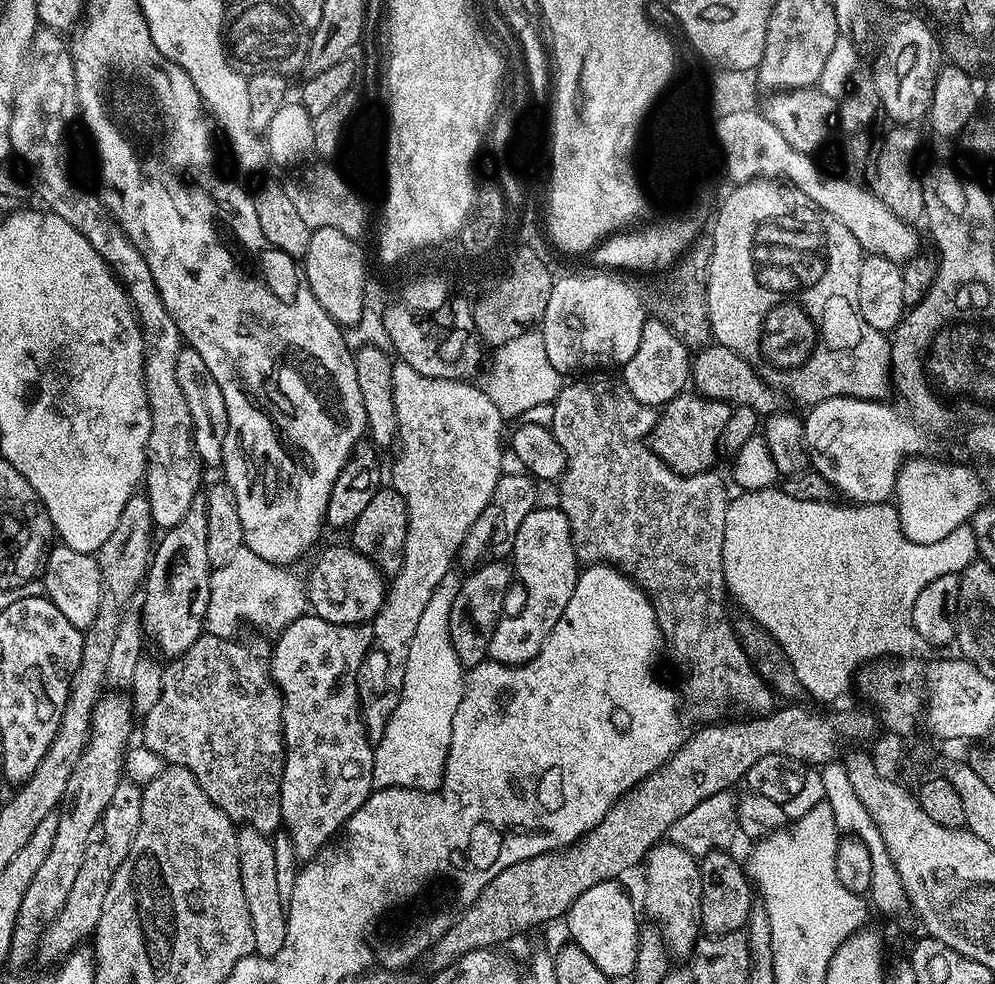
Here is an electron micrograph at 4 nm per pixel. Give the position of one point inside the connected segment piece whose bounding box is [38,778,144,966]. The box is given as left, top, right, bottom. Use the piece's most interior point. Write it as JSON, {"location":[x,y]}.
{"location":[110,841]}

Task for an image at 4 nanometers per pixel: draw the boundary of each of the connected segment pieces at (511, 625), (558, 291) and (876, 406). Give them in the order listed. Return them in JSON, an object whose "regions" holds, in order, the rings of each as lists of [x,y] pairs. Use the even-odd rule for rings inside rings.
{"regions":[[[[538,506],[526,514],[522,526],[518,526],[510,560],[519,583],[521,580],[528,591],[528,597],[524,600],[524,609],[517,616],[508,614],[500,619],[490,638],[488,655],[501,664],[525,664],[542,650],[558,618],[562,618],[562,610],[566,610],[570,594],[574,594],[578,561],[566,514],[556,506]]],[[[604,275],[608,276],[564,276],[552,285],[542,331],[546,355],[554,370],[562,374],[588,363],[622,366],[630,362],[634,350],[638,350],[646,304],[626,281],[619,280],[619,275]]],[[[839,396],[838,398],[830,398],[823,400],[817,404],[811,405],[807,409],[808,416],[803,417],[804,422],[804,447],[808,450],[808,462],[811,471],[817,472],[826,480],[829,486],[836,488],[845,496],[845,501],[851,502],[853,505],[857,504],[882,504],[885,503],[895,493],[896,490],[896,475],[900,472],[900,467],[903,466],[905,460],[927,453],[927,448],[932,448],[936,444],[936,436],[924,424],[919,424],[916,420],[911,420],[908,416],[903,416],[894,405],[888,404],[884,400],[859,400],[853,396]]]]}

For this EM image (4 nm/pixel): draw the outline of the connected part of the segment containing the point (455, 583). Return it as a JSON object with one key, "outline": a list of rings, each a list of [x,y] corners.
{"outline":[[[450,571],[438,582],[438,590],[434,590],[418,622],[418,630],[414,630],[400,700],[372,754],[372,783],[377,789],[416,788],[422,792],[422,786],[418,785],[424,782],[443,785],[446,779],[444,768],[448,765],[452,723],[466,687],[466,669],[450,638],[450,610],[461,582],[461,577],[456,575],[455,571]]]}

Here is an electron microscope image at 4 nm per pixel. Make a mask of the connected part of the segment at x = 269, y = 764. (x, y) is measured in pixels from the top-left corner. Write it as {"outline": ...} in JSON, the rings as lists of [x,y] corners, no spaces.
{"outline":[[[202,634],[194,642],[194,646],[190,646],[190,650],[186,650],[181,656],[175,657],[169,663],[172,665],[167,665],[164,668],[162,694],[158,698],[154,710],[150,710],[150,714],[146,714],[142,718],[142,724],[144,724],[144,740],[142,740],[142,744],[143,747],[154,750],[154,754],[158,754],[164,759],[165,765],[177,764],[186,770],[190,770],[190,774],[194,774],[194,778],[202,786],[202,790],[206,790],[209,798],[228,815],[233,824],[247,826],[265,834],[272,834],[282,824],[280,818],[280,780],[284,777],[284,697],[281,696],[280,689],[277,688],[272,680],[269,665],[265,661],[263,664],[246,645],[239,644],[240,642],[236,638],[223,640],[217,636]]]}

